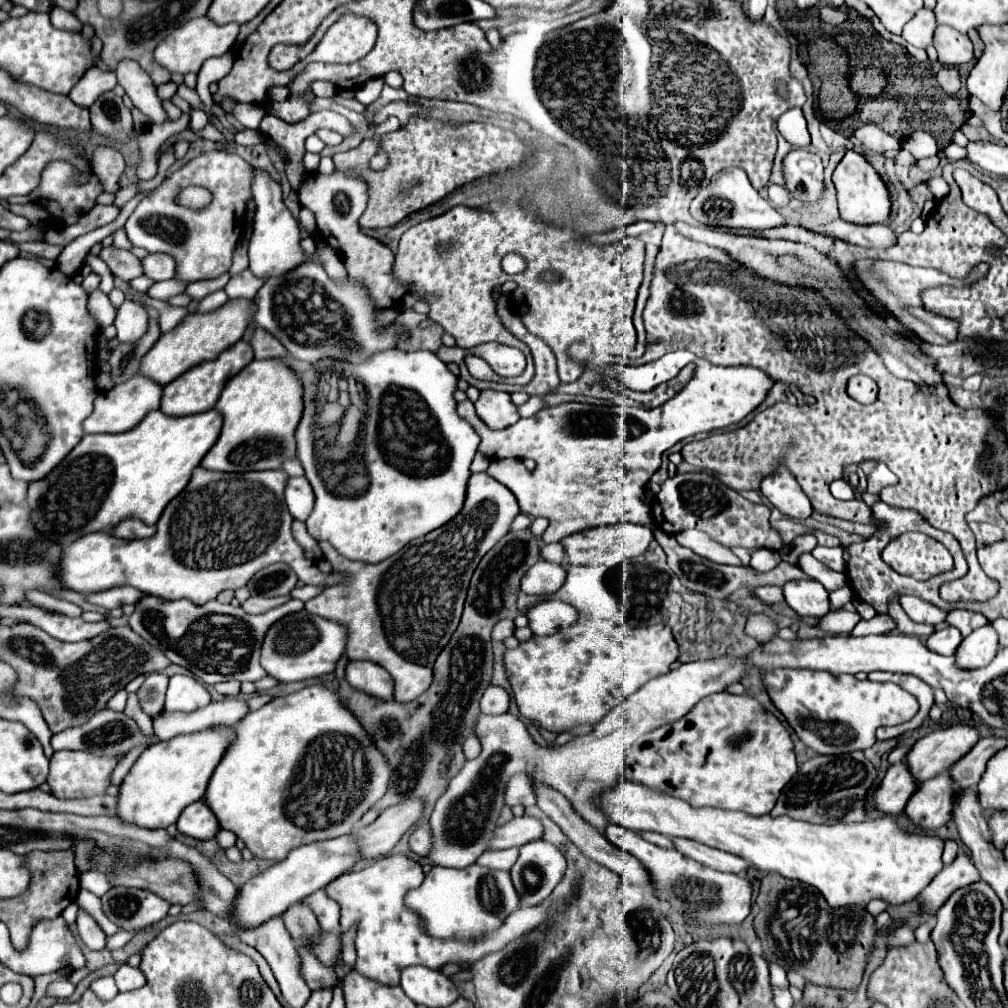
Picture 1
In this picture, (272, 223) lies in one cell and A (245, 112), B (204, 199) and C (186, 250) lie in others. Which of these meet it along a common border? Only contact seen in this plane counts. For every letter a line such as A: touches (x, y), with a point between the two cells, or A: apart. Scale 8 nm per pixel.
A: apart
B: apart
C: touches (249, 183)

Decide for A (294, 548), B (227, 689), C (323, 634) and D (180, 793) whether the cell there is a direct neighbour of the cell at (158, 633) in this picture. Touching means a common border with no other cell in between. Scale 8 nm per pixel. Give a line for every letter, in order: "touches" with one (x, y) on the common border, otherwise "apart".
A: touches (179, 598)
B: touches (229, 680)
C: touches (264, 637)
D: apart

